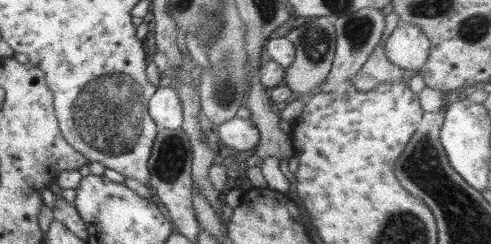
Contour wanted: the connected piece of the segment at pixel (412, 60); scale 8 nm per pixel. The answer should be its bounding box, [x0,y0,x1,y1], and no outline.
[385,20,430,76]

